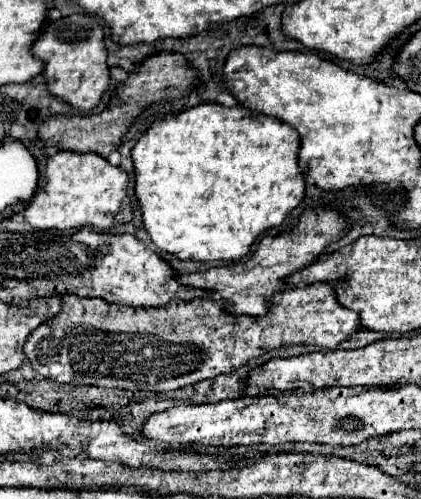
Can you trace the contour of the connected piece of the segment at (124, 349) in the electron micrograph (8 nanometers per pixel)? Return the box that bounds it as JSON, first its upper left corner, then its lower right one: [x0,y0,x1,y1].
[24,284,360,392]

